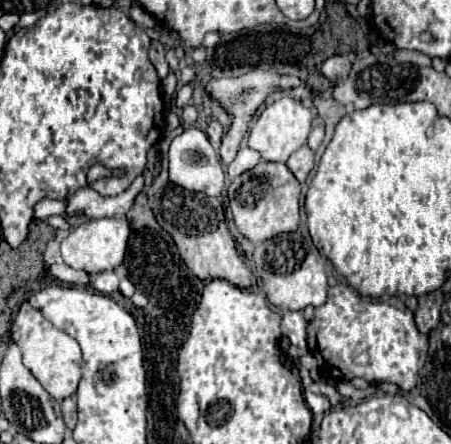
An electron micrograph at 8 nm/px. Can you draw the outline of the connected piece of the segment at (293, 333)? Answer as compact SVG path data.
M287 312L281 322L283 334L291 340L293 346L299 346L303 352L307 352L307 322L301 312Z

